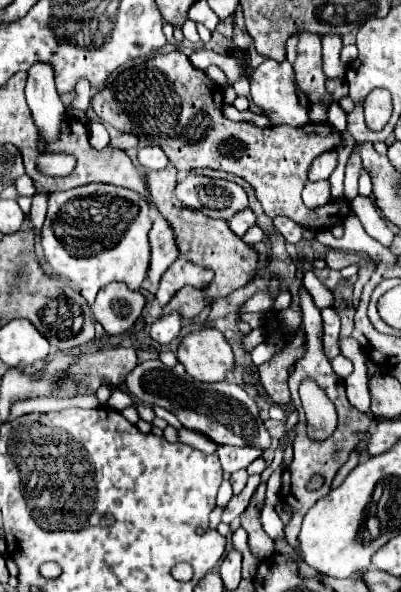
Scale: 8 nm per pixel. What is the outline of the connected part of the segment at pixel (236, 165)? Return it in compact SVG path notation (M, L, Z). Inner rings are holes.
M180 50L156 54L146 62L120 72L112 84L92 98L94 112L124 134L134 134L140 146L158 146L180 170L198 168L224 170L252 184L264 212L270 218L288 216L316 232L330 230L332 224L348 216L344 200L332 200L322 208L308 210L300 198L308 164L326 150L340 146L340 132L330 124L306 124L302 128L270 126L258 128L250 122L230 122L222 114L222 86L212 82L202 70L192 68Z

